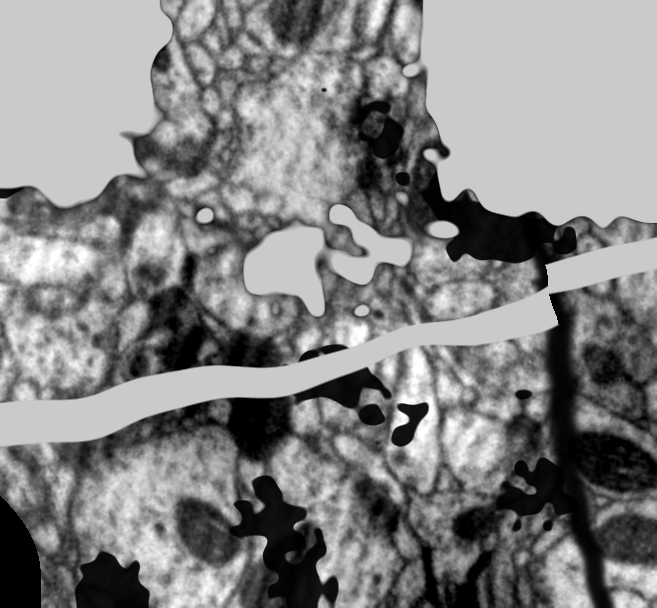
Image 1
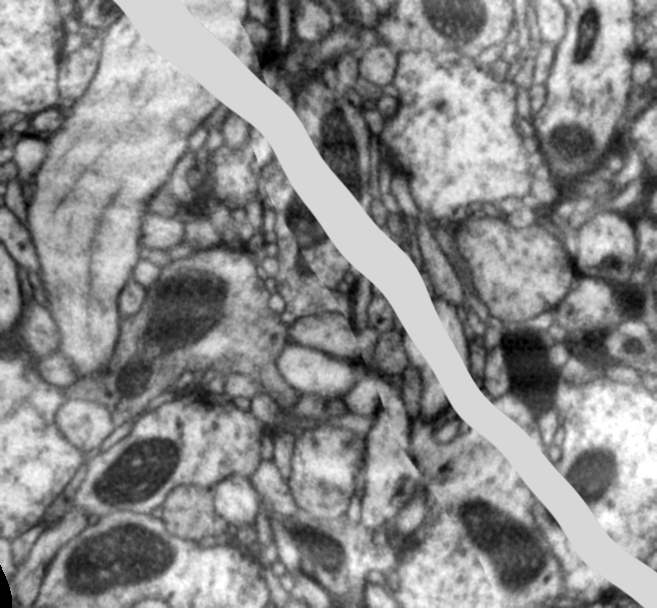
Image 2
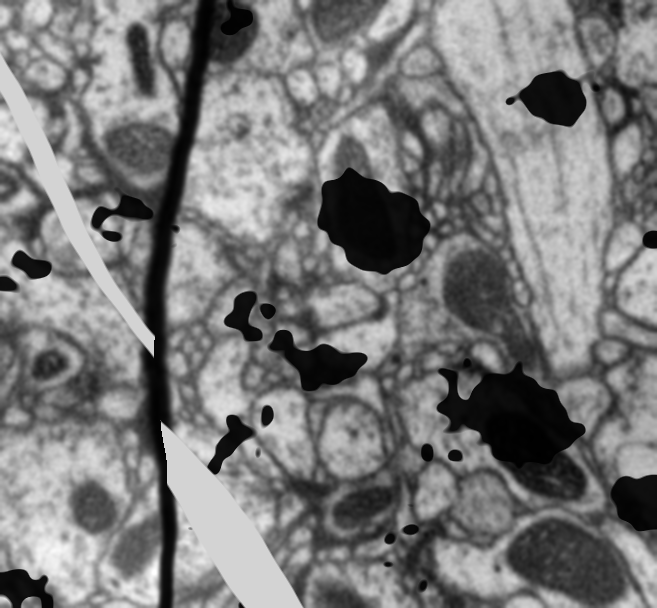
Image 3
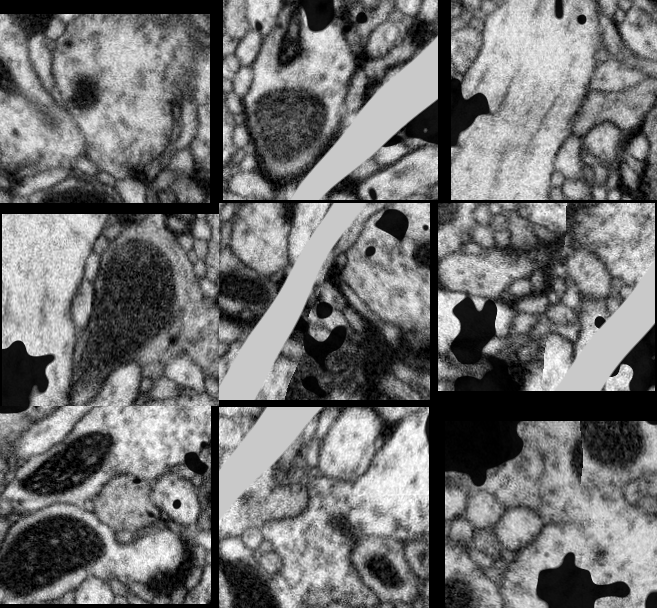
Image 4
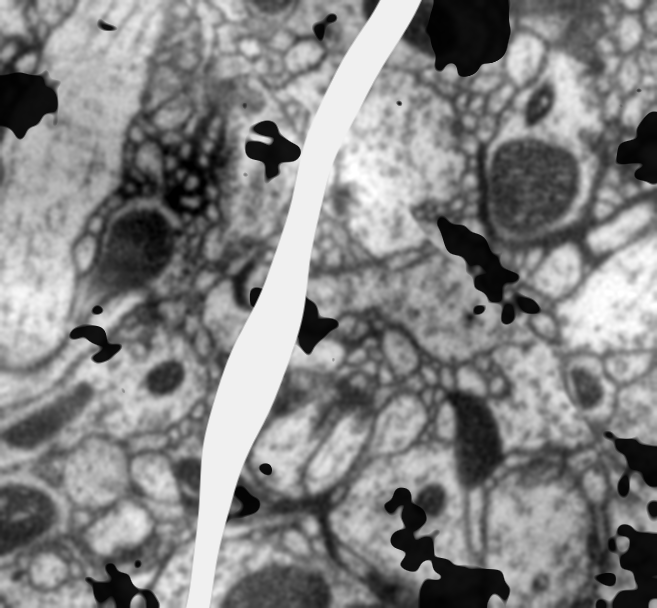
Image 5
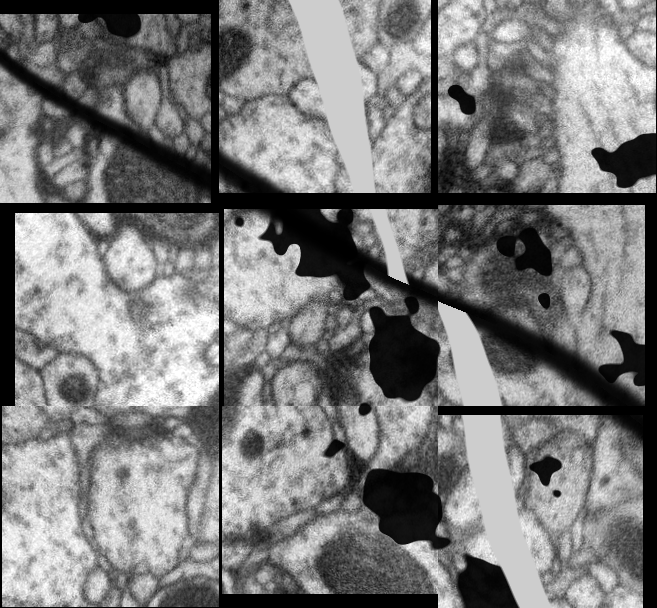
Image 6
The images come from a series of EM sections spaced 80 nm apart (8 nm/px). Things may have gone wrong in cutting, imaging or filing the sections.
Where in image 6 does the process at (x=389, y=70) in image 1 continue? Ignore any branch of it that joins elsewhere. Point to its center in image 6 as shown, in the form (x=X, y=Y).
(x=313, y=99)

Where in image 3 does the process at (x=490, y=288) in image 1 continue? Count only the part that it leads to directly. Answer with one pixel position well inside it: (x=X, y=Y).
(x=342, y=304)

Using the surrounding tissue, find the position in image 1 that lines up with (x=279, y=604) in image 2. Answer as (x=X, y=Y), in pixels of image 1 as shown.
(x=533, y=583)

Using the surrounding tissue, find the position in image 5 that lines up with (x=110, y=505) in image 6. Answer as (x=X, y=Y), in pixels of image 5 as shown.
(x=563, y=556)

